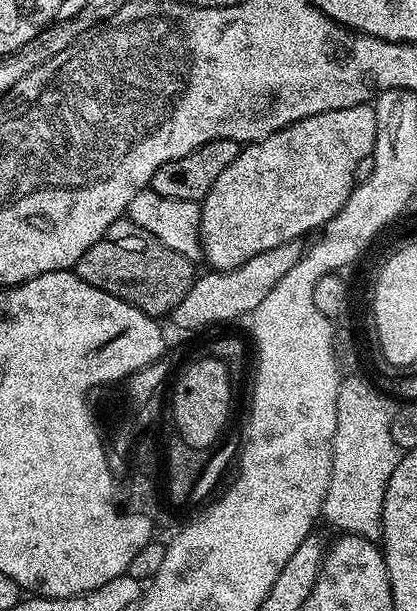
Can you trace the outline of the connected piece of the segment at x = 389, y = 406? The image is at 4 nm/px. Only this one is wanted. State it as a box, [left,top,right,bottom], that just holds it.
[321,375,401,542]

